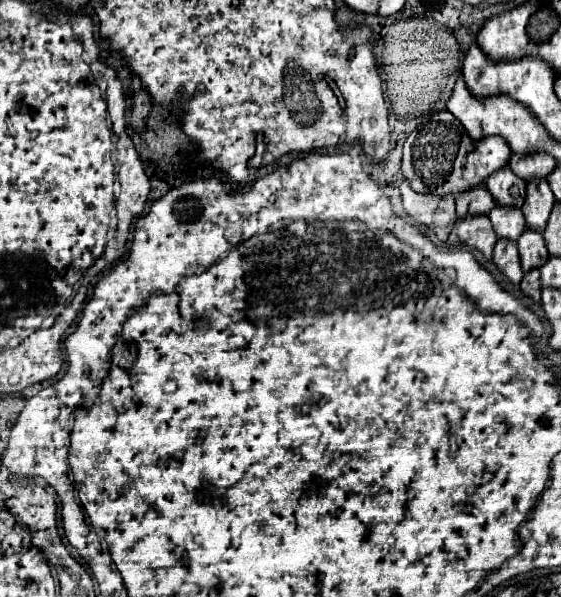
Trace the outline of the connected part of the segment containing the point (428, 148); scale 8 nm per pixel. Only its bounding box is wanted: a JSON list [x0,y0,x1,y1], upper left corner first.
[401,109,511,195]

